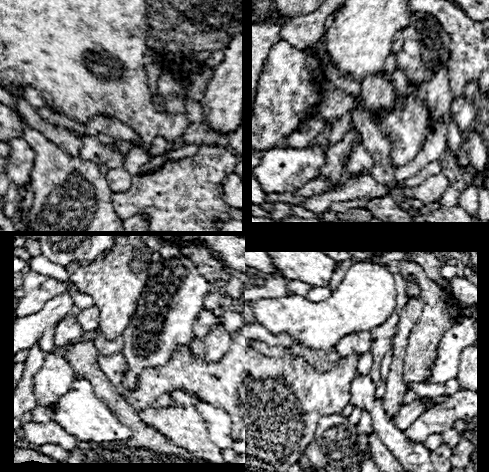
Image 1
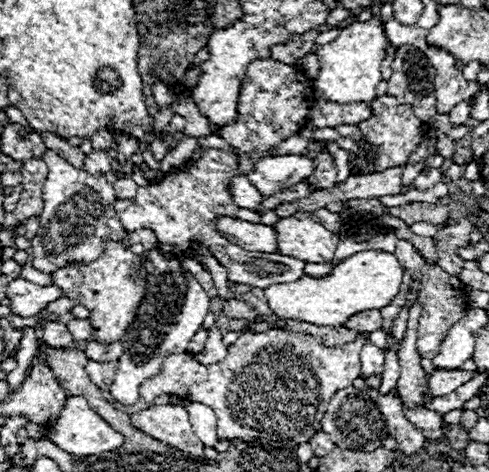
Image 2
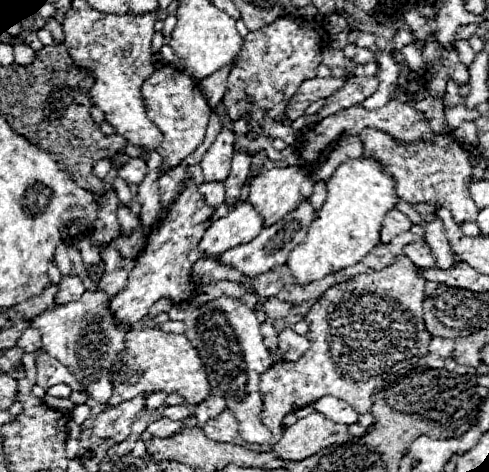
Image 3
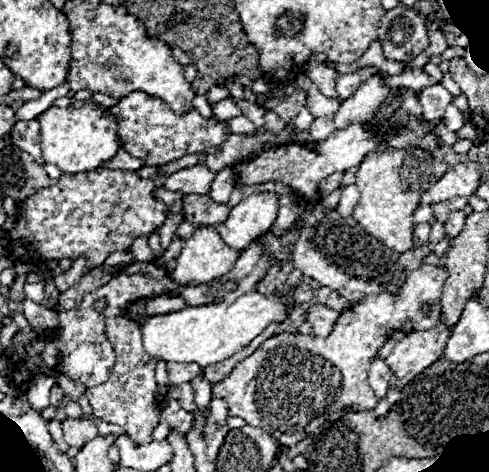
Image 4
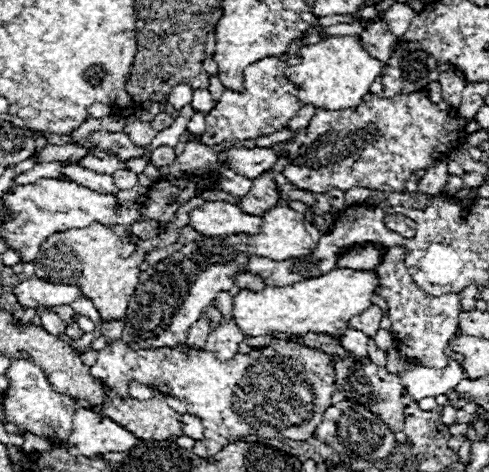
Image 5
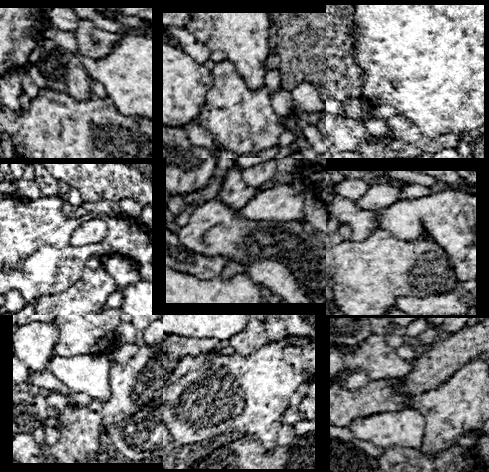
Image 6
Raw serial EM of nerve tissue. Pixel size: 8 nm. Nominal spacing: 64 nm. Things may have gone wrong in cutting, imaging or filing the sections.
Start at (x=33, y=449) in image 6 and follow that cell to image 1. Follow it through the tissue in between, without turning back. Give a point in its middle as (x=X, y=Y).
(x=461, y=454)

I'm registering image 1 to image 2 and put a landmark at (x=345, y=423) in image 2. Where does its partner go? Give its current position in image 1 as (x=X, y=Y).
(x=330, y=454)

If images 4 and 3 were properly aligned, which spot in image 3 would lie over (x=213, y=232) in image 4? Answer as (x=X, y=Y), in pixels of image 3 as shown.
(x=249, y=199)

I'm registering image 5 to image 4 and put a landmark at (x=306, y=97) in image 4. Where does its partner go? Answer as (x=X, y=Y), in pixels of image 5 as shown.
(x=121, y=146)

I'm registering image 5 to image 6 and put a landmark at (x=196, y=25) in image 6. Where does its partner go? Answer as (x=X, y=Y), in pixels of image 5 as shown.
(x=297, y=20)

